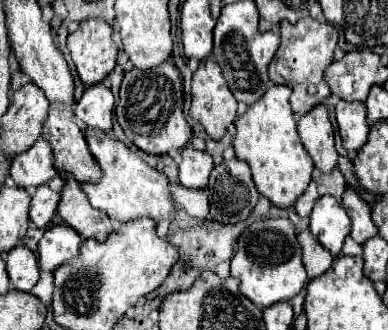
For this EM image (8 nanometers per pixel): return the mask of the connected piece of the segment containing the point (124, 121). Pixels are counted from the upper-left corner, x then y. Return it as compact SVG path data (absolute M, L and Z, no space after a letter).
M171 61L147 71L127 71L121 83L115 115L131 143L149 155L165 155L171 149L181 149L191 139L191 125L183 117L181 71Z

